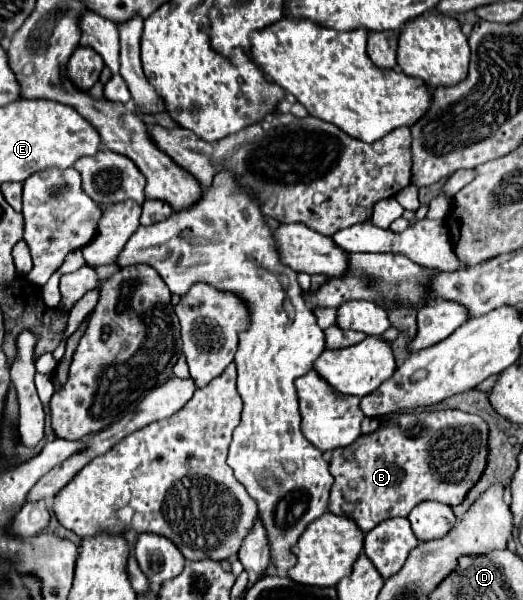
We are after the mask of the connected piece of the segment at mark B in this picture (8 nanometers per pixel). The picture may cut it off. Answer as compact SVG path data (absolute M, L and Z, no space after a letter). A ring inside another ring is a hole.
M457 409L449 411L423 411L423 413L397 413L379 431L359 437L353 445L353 457L345 459L339 449L333 451L329 471L335 475L331 487L329 511L335 515L345 515L357 523L357 527L367 533L375 525L391 517L407 517L411 509L421 501L439 501L447 505L459 505L465 501L471 487L481 479L487 467L489 455L489 427L477 417Z

